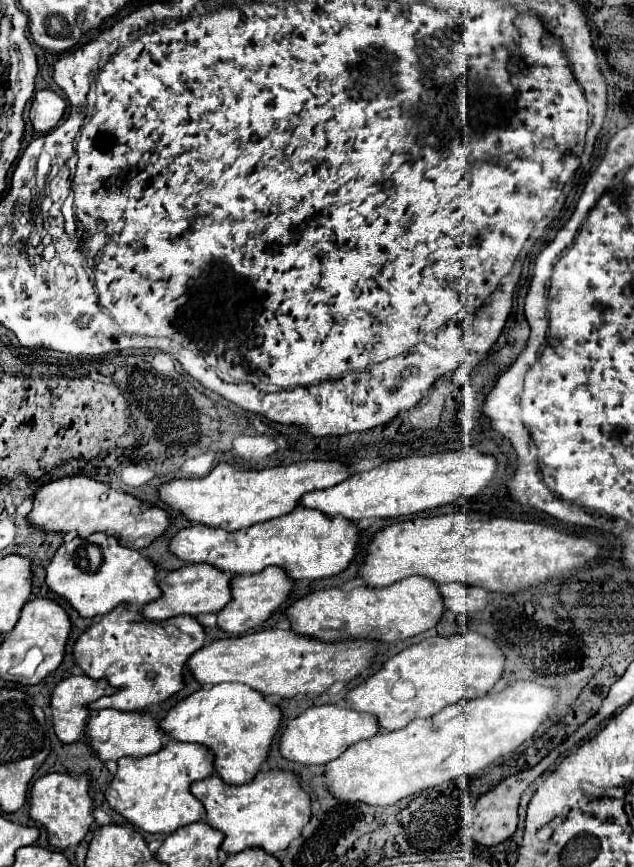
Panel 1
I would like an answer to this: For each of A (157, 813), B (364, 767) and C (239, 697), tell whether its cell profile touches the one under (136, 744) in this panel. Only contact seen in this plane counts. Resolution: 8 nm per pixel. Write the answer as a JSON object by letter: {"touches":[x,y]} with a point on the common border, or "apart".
{"A":{"touches":[143,756]},"B":"apart","C":{"touches":[161,728]}}

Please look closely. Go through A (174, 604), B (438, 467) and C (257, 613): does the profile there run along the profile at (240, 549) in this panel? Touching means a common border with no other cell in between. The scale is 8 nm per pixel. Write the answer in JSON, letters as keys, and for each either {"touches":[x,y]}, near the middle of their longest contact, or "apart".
{"A":{"touches":[211,567]},"B":{"touches":[325,514]},"C":{"touches":[265,569]}}

